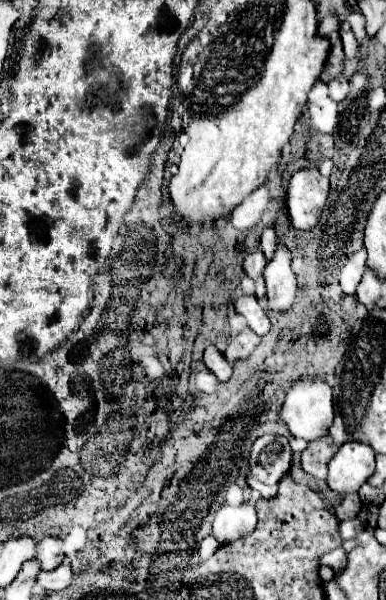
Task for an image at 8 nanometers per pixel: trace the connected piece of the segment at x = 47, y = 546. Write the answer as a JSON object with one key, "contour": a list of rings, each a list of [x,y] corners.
{"contour":[[[45,537],[37,543],[37,559],[41,561],[41,569],[53,571],[63,561],[63,543],[57,537]]]}

